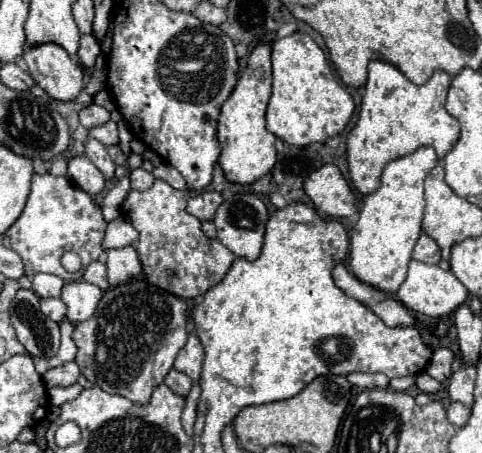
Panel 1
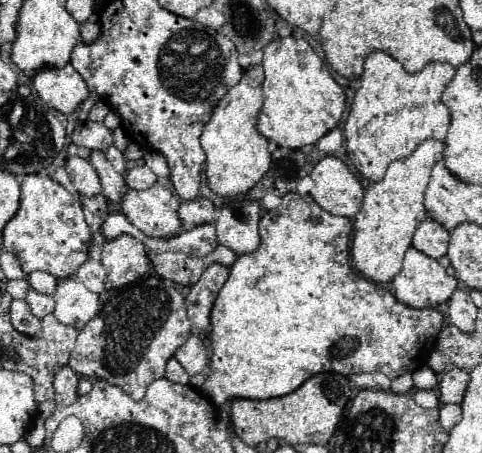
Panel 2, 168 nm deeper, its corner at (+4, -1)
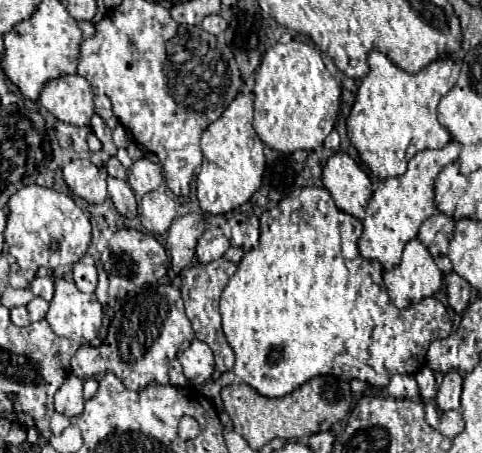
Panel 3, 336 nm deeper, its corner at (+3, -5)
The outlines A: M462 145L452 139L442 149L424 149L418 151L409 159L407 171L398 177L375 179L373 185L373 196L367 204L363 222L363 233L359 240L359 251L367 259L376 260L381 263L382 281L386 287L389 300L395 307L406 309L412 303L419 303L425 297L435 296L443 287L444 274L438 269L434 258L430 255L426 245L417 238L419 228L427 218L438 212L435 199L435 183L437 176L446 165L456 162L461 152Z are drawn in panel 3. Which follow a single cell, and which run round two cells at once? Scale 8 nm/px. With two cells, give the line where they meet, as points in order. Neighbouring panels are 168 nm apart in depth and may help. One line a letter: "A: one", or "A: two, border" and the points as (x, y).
A: two, border (416, 238), (413, 238), (404, 247), (401, 258), (396, 264), (391, 268), (383, 270)

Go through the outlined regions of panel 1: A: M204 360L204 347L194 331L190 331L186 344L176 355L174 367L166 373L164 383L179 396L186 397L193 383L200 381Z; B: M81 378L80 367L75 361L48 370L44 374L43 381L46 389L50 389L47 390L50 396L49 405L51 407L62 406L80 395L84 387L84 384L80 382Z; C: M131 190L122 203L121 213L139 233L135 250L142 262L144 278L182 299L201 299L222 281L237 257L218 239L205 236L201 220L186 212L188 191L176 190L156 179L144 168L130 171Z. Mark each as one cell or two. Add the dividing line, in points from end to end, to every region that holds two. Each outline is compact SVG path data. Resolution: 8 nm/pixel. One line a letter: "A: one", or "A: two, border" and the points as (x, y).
A: two, border (173, 367), (183, 371), (193, 382)
B: two, border (79, 382), (77, 381), (72, 385), (49, 388)
C: two, border (156, 179), (147, 189), (131, 189)

